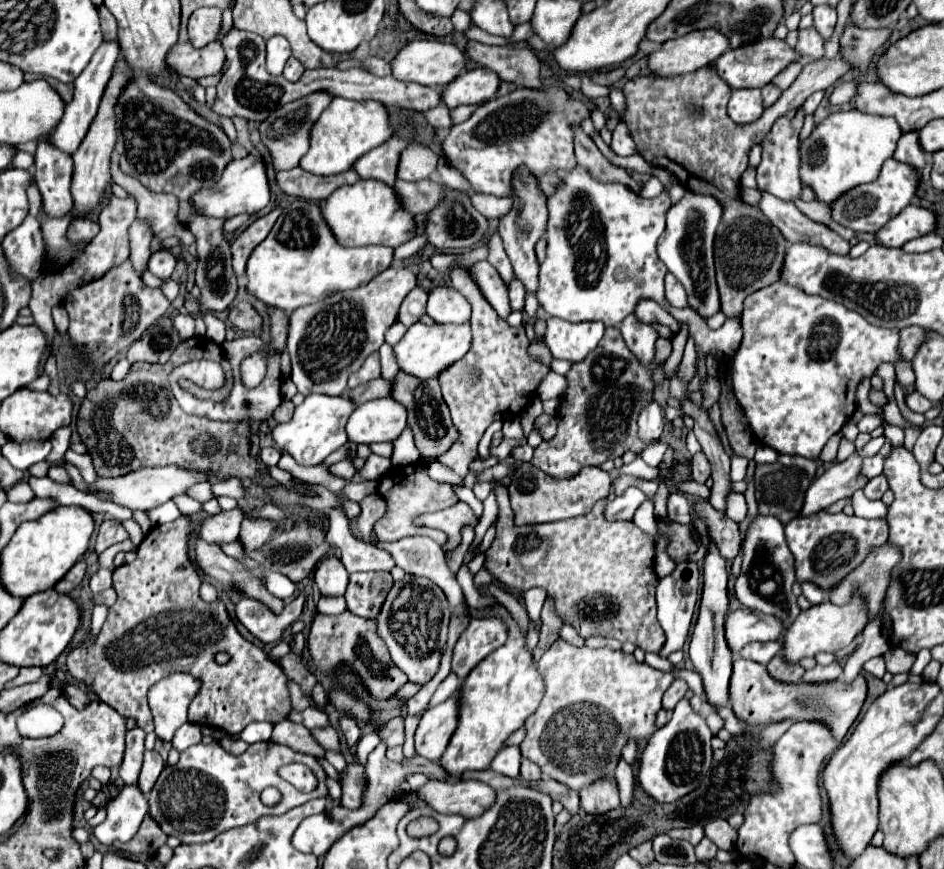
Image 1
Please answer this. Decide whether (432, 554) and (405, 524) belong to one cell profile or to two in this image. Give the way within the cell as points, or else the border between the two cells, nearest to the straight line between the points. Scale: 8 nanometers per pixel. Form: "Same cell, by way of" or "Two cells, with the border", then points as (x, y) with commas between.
Two cells, with the border (375, 540), (395, 542), (399, 539), (408, 536), (427, 536), (431, 539), (434, 539), (440, 546), (442, 546)

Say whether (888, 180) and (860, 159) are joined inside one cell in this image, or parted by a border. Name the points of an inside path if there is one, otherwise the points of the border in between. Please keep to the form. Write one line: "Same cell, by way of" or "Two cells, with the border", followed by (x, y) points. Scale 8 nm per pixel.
Two cells, with the border (830, 206), (835, 199), (843, 196), (843, 193), (846, 193), (849, 189), (874, 181), (879, 176), (885, 161), (892, 158)

